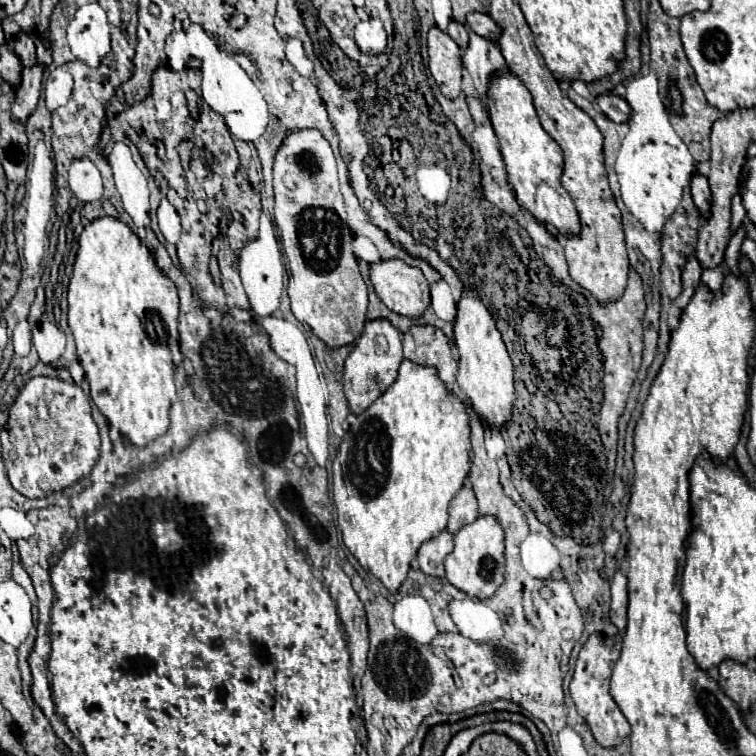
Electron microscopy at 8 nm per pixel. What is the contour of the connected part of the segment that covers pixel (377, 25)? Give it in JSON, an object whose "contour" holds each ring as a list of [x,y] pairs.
{"contour":[[[379,19],[359,21],[355,25],[355,41],[363,53],[369,55],[383,53],[387,45],[387,33],[383,29],[383,23]]]}

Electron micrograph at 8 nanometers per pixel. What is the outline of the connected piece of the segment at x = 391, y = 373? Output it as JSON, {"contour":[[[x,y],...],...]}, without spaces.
{"contour":[[[385,319],[367,321],[363,335],[357,339],[353,351],[345,361],[345,373],[343,373],[345,397],[349,401],[349,409],[353,415],[361,415],[371,403],[375,403],[379,395],[383,395],[391,387],[391,383],[397,379],[401,361],[403,361],[401,333]]]}

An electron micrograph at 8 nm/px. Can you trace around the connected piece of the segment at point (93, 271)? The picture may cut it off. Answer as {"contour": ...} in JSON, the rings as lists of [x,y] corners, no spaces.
{"contour":[[[101,217],[89,223],[79,237],[79,253],[67,299],[69,329],[75,337],[77,357],[85,369],[93,403],[129,443],[145,447],[169,429],[169,407],[177,397],[173,383],[175,365],[171,361],[171,345],[179,341],[179,299],[175,285],[157,269],[149,249],[125,223],[115,217]]]}

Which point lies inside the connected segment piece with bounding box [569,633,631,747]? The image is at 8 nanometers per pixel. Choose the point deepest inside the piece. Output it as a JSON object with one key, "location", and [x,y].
{"location":[589,687]}

